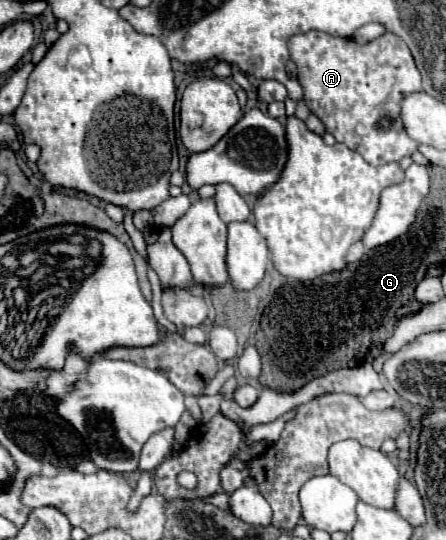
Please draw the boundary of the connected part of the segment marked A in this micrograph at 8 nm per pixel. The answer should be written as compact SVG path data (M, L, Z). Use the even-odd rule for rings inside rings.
M308 31L288 39L290 57L298 69L304 103L324 123L338 143L360 153L370 165L384 165L412 155L418 143L406 133L400 103L406 95L422 91L422 77L406 43L384 33L370 43Z

